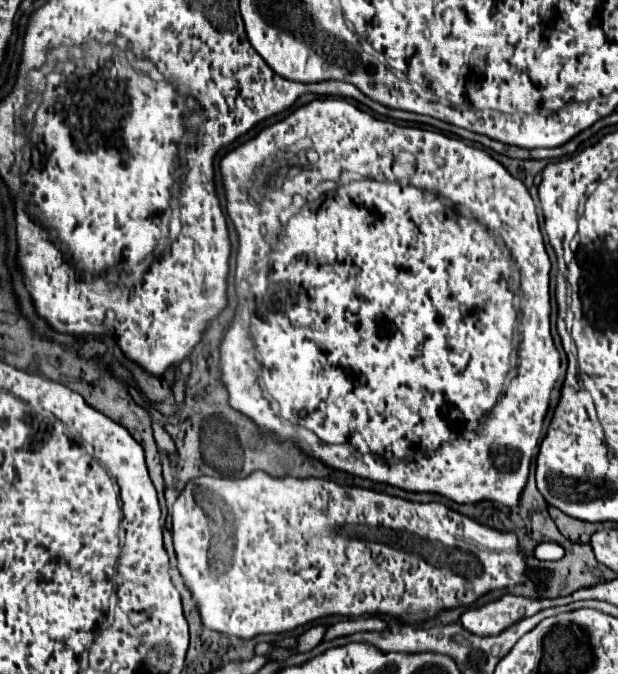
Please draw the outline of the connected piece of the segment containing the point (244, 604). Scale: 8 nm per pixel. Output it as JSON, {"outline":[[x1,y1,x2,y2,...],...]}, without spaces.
{"outline":[[252,472,252,476,246,478,220,478,220,476,198,476,196,480,190,480,182,494,178,496,174,508,172,508,172,538,174,538,174,550,178,552,178,570,190,588,192,596,198,602,202,620,208,628,224,632,228,636,238,636,238,638,254,638,258,634,278,634,294,630,296,626,308,624,316,618,330,616,330,614,342,614,342,616,360,616,360,614,394,614,402,618,404,622,422,622,428,618,434,618,440,610,444,608,454,608,454,606,470,606,476,602,482,594,496,590,496,588,506,588,514,586,518,582,524,582,524,570,526,570,526,560,518,556,518,538,516,534,504,534,494,528,482,526,474,522,468,516,462,516,448,506,440,502,430,502,430,504,418,504,418,502,408,502,402,498,386,496,380,492,372,492,366,488,354,488,354,486,340,486,330,480,320,480,320,478,308,478,308,480,296,480,286,476,284,480,274,480,266,472]]}

